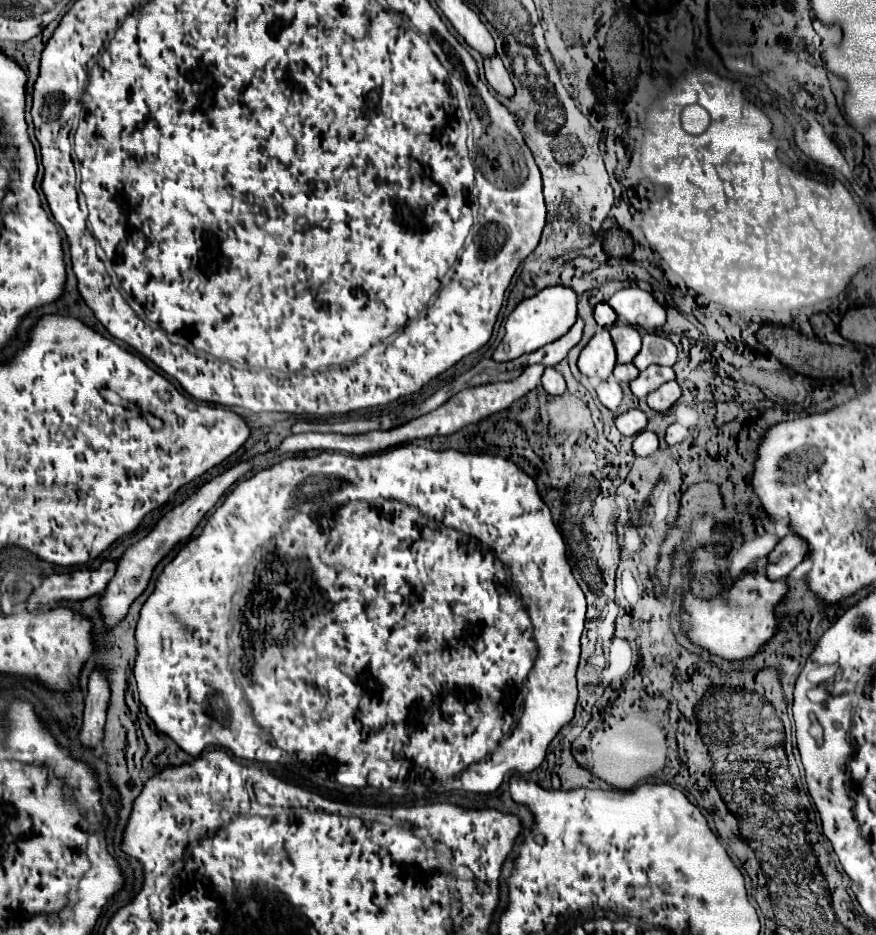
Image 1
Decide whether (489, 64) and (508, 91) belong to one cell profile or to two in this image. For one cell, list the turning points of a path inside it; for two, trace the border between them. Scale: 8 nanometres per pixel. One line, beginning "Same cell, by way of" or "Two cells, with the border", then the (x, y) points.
Same cell, by way of (494, 78)

